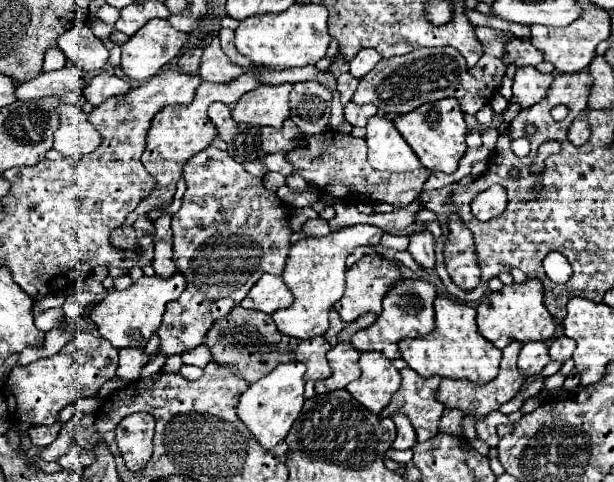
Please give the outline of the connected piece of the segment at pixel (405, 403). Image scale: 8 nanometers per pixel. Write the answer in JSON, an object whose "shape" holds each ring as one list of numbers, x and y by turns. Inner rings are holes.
{"shape":[[409,367,401,369,401,387,393,393,389,405,379,413,381,417,403,411,417,433,417,441,427,441,439,433,439,419,445,411,445,405,435,397,441,377,419,377]]}

